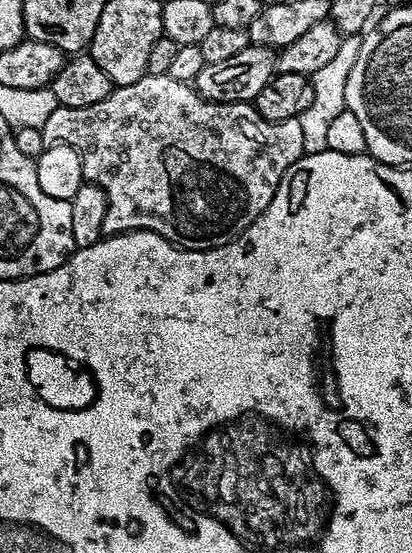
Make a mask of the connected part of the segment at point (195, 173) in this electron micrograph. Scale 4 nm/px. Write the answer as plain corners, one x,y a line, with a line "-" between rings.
144,74
142,80
134,80
134,84
126,84
113,88
106,100
98,100
98,104
90,104
86,108
66,108
61,106
50,115
46,124
40,127
45,147
54,145
69,145
81,157
84,182
92,183
105,193
108,201
106,216
102,222
101,235
128,234
132,230
149,230
166,240
170,240
182,250
209,250
218,248
230,240
241,237
262,212
274,200
274,192
282,180
282,176
290,167
303,158
302,124
299,118
271,122
256,111
250,102
207,102
196,91
195,85
174,80
169,74

